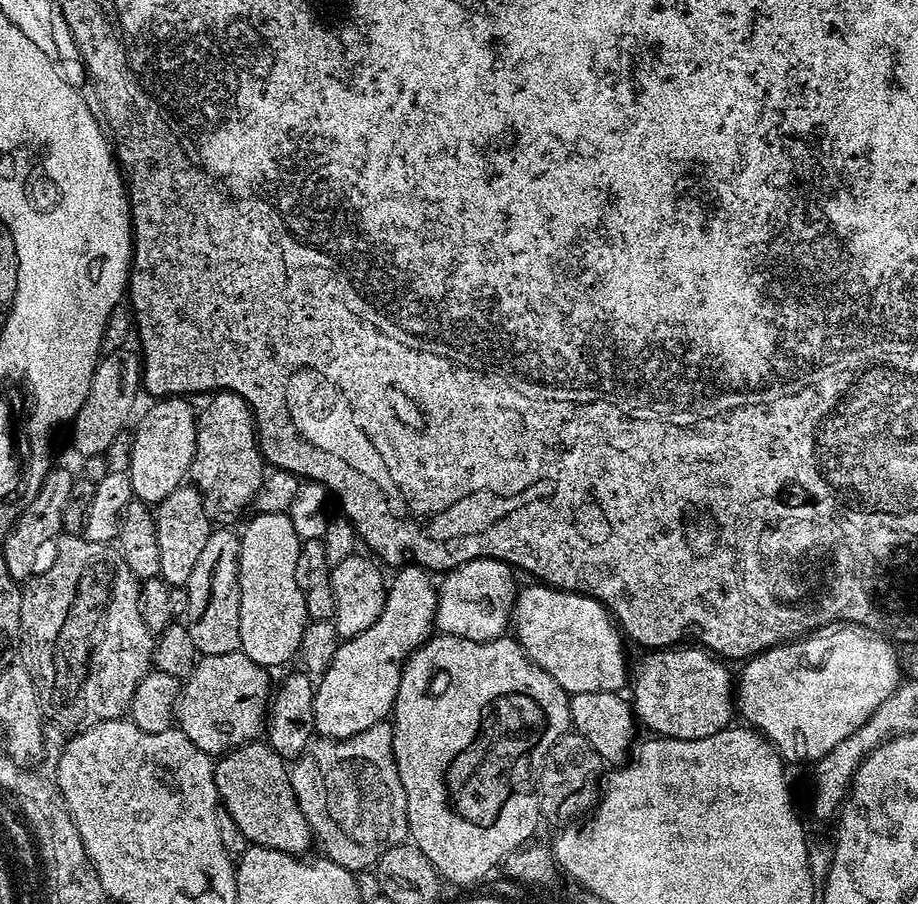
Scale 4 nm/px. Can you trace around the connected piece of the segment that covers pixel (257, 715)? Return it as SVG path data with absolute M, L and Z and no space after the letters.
M231 652L230 654L214 654L213 656L200 656L196 662L196 668L188 678L183 681L182 691L178 703L178 723L179 731L186 734L186 738L190 738L190 742L194 742L194 746L198 746L198 750L208 753L209 756L216 758L226 752L231 752L233 748L241 748L243 744L251 744L261 739L262 733L266 728L266 717L270 707L270 690L268 692L268 676L269 669L263 668L262 665L256 664L245 652Z

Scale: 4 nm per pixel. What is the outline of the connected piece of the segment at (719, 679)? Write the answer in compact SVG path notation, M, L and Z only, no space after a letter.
M673 646L663 650L652 650L647 653L648 656L640 664L640 669L635 669L634 683L631 685L632 696L631 703L634 705L634 715L641 725L644 724L649 728L649 733L656 736L669 736L670 738L678 738L679 740L693 740L694 738L710 738L710 734L718 734L723 728L729 727L733 723L732 712L734 716L734 676L728 673L729 665L723 659L717 658L713 653L705 650L700 646Z

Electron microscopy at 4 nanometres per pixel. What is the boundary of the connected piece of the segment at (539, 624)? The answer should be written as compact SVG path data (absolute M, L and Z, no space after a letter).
M532 582L529 588L521 587L514 609L514 636L520 641L527 656L542 666L542 670L546 670L546 674L550 674L550 678L554 678L554 682L558 682L558 686L562 686L569 694L620 692L623 684L629 683L630 668L628 672L628 660L624 657L625 637L608 609L593 596L583 596L580 592L563 592L543 582Z

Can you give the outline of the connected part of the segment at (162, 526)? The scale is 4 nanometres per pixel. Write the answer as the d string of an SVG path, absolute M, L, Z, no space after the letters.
M191 483L181 484L174 490L174 494L166 494L164 501L155 505L154 515L158 534L159 576L170 586L187 585L190 574L194 574L194 566L206 547L206 538L210 538L214 531L214 521L208 517L200 491Z

